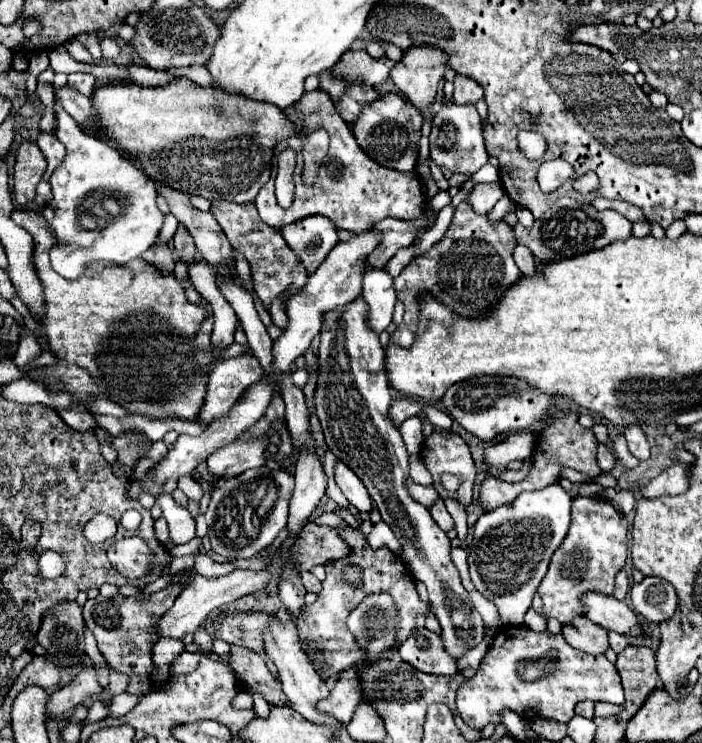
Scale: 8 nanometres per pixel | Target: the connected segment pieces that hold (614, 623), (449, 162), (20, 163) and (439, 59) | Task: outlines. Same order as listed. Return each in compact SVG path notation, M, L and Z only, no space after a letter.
M588 592L582 600L586 616L608 632L618 632L624 636L646 634L640 618L626 606L626 602L618 602L614 596L604 596L598 592Z
M444 104L434 116L430 132L430 158L442 168L450 168L454 174L474 174L488 162L488 152L482 136L482 120L476 106Z
M34 142L18 146L14 166L14 198L18 204L28 204L36 196L36 184L46 170L46 158Z
M414 46L404 52L402 62L398 62L390 78L398 92L416 106L416 110L426 112L436 100L438 84L444 76L448 56L432 46Z

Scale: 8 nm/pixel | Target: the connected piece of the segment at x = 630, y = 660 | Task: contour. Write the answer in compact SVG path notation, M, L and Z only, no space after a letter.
M628 646L618 654L616 668L626 692L626 704L617 717L627 722L658 686L656 654L644 646Z

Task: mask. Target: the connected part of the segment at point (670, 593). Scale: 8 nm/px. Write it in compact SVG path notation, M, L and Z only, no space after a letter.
M646 576L640 584L632 584L630 598L634 610L654 624L672 618L676 612L676 590L658 576Z

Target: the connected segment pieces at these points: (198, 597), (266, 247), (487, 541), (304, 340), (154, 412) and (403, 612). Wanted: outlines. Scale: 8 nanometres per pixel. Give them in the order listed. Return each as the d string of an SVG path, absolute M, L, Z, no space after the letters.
M234 570L228 576L220 576L220 578L204 578L204 576L194 576L180 592L180 596L176 598L174 606L160 618L160 622L156 624L156 630L160 634L160 638L176 638L182 640L184 634L194 634L196 628L206 620L206 616L224 606L230 604L242 596L254 594L262 588L266 588L270 582L270 572L262 570L262 572L252 572L252 570Z
M218 200L218 202L212 202L210 212L218 220L218 224L222 226L224 234L228 236L228 240L232 242L232 248L240 250L240 254L250 262L252 280L254 280L254 292L260 296L260 300L264 302L266 308L270 308L272 300L282 296L282 292L288 286L302 286L302 282L308 276L304 266L302 266L302 262L286 246L280 230L272 228L272 226L268 226L268 224L264 224L260 220L254 202L234 204L234 202Z
M552 484L544 490L518 494L514 502L484 512L478 518L468 552L470 578L474 588L498 608L500 620L506 626L524 624L524 614L546 576L550 556L568 532L570 506L572 496L560 484Z
M366 230L364 234L356 234L346 242L338 242L328 258L320 264L320 268L308 276L308 282L302 292L298 292L294 298L286 302L286 314L288 314L288 326L284 328L282 336L274 340L272 350L272 370L278 372L290 372L292 362L306 352L312 338L320 332L320 326L324 322L324 314L332 308L346 306L348 302L356 300L362 290L362 272L366 266L368 254L380 244L380 236L372 234L372 230Z
M14 210L12 220L28 230L34 240L34 268L38 272L38 278L44 288L44 318L42 328L50 342L50 352L58 358L56 364L44 366L44 372L28 372L36 382L42 382L44 386L62 384L62 392L68 392L74 396L72 404L66 408L58 408L56 412L60 418L78 432L96 430L98 422L92 416L92 410L88 408L86 398L108 398L110 402L120 404L130 414L142 414L156 420L166 418L180 418L188 422L196 422L200 416L200 408L206 398L208 388L208 374L210 366L216 364L222 356L224 348L198 348L194 338L200 332L200 324L208 318L208 310L198 304L188 304L186 290L180 280L176 280L174 272L162 274L156 266L150 262L144 262L144 282L134 280L136 272L130 266L102 266L102 268L88 268L84 276L78 280L66 280L58 276L48 258L48 250L52 248L52 242L56 242L56 236L52 234L48 222L38 212L22 212Z
M356 528L338 530L338 534L350 544L352 554L342 558L340 562L330 562L326 566L326 580L322 582L322 592L318 594L314 604L304 606L302 622L296 622L302 648L306 652L310 652L310 650L320 650L322 652L322 664L314 662L312 658L310 658L310 662L316 666L316 672L324 680L328 680L332 676L338 676L340 672L344 672L346 668L350 668L354 662L358 662L364 656L364 652L356 646L356 640L352 638L352 634L346 626L346 616L368 594L388 592L396 600L398 614L400 614L398 644L402 644L408 638L408 634L412 634L412 630L416 628L416 616L428 614L428 604L418 598L416 588L414 588L414 576L404 566L404 560L398 554L390 552L388 548L372 550L366 544L366 536Z

